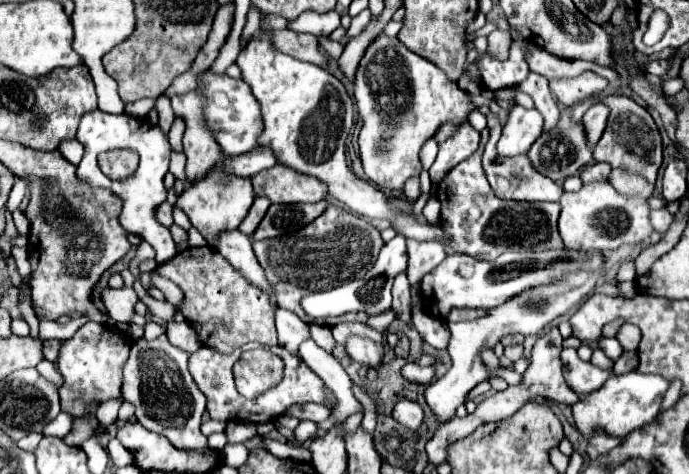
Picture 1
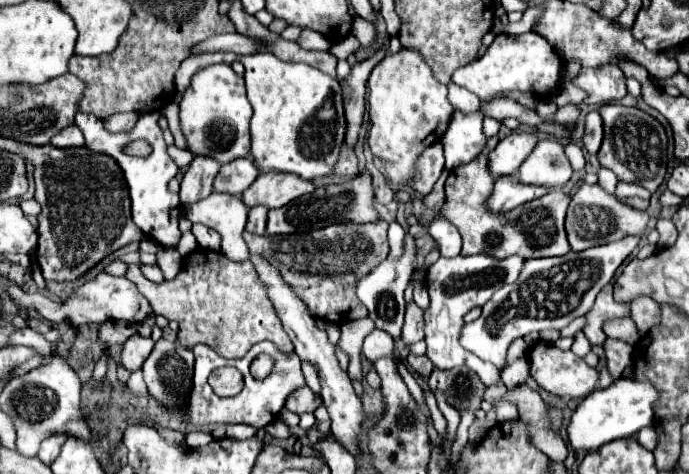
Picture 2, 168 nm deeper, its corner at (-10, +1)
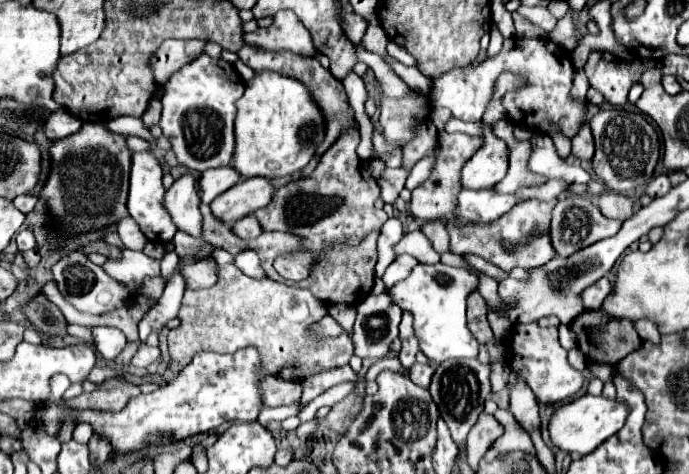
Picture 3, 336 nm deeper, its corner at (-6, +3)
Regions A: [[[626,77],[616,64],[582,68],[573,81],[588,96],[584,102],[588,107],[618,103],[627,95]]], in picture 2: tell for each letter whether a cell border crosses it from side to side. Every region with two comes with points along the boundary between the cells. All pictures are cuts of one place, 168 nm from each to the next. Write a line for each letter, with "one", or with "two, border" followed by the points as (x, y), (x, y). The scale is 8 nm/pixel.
A: one

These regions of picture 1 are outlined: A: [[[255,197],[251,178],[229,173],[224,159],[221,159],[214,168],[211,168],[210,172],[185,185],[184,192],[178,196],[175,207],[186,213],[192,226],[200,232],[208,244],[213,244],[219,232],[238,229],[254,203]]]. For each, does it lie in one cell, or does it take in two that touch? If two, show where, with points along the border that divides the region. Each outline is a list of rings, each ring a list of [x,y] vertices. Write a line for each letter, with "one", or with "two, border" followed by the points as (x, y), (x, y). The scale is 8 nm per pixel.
A: one

